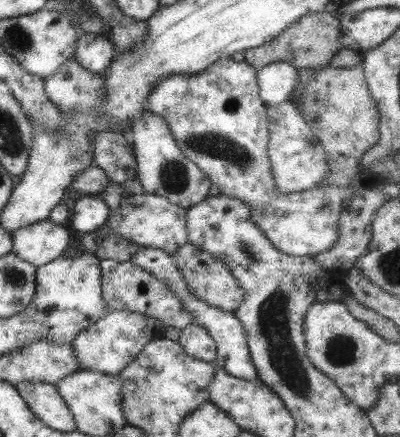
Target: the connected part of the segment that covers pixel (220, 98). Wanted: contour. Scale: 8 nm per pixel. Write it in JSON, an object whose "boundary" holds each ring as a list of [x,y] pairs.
{"boundary":[[[230,56],[217,59],[200,73],[186,77],[174,75],[155,83],[145,99],[145,108],[168,122],[184,157],[195,163],[222,195],[243,201],[250,208],[252,221],[277,250],[296,257],[314,257],[337,244],[339,221],[343,209],[353,196],[354,183],[345,186],[320,185],[299,192],[279,192],[268,155],[270,128],[267,106],[259,94],[257,69],[246,61],[236,62]]]}

